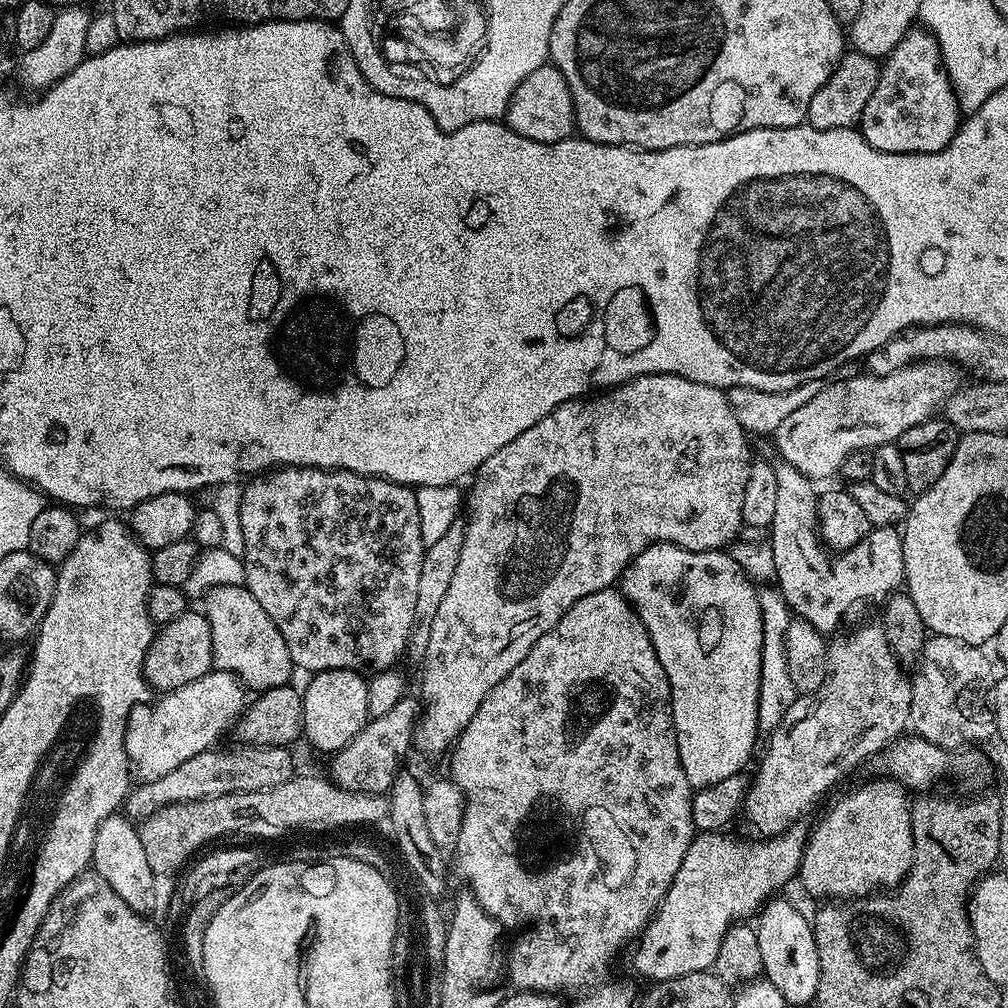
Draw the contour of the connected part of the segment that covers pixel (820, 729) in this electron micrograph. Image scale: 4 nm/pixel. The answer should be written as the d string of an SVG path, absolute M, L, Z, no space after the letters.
M879 623L864 624L857 632L829 643L826 682L822 682L817 692L797 695L782 722L778 722L773 732L767 733L764 757L756 768L756 777L751 777L742 805L742 816L752 823L754 831L760 832L756 834L764 838L775 836L803 821L803 816L815 806L823 792L838 783L856 764L870 759L875 752L876 755L883 753L909 727L912 682L909 673L900 668L903 668L901 661L892 653Z

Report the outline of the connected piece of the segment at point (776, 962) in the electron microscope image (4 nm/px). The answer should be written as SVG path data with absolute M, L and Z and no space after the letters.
M769 899L754 924L758 945L761 947L763 975L770 982L774 982L774 986L778 986L778 994L782 994L782 998L790 1006L796 1006L796 1004L811 1005L816 998L818 970L820 969L818 966L818 950L814 942L812 926L807 915L804 917L790 901L780 899Z

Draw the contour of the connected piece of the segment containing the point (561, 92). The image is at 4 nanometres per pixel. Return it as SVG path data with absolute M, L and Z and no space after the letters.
M543 64L530 78L526 78L512 92L506 113L506 123L522 138L530 138L534 142L562 142L573 135L576 128L574 102L570 94L570 86L566 86L566 78L556 69L555 64Z

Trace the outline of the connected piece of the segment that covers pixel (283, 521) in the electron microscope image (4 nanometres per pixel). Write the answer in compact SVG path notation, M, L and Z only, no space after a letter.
M283 466L267 474L256 474L242 488L242 542L244 543L243 586L258 600L282 636L290 658L297 669L305 668L308 674L349 668L361 674L383 672L405 655L408 639L412 636L414 605L418 603L418 574L422 574L422 558L425 545L422 530L418 530L418 498L407 484L395 484L381 476L363 476L326 468L285 468Z

